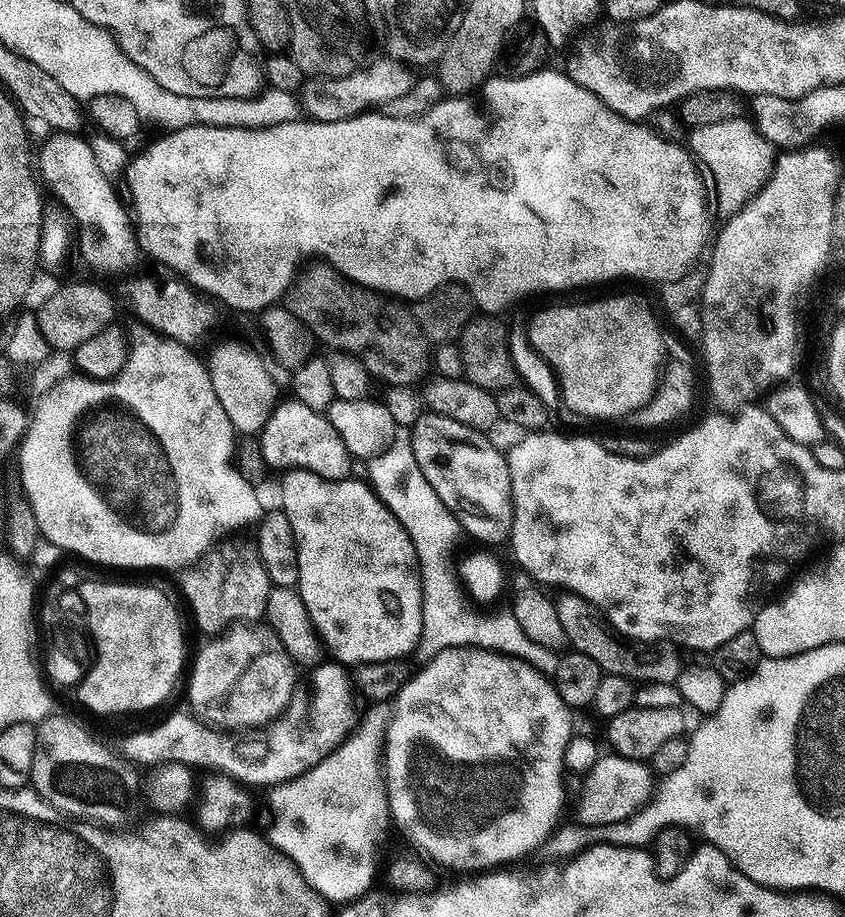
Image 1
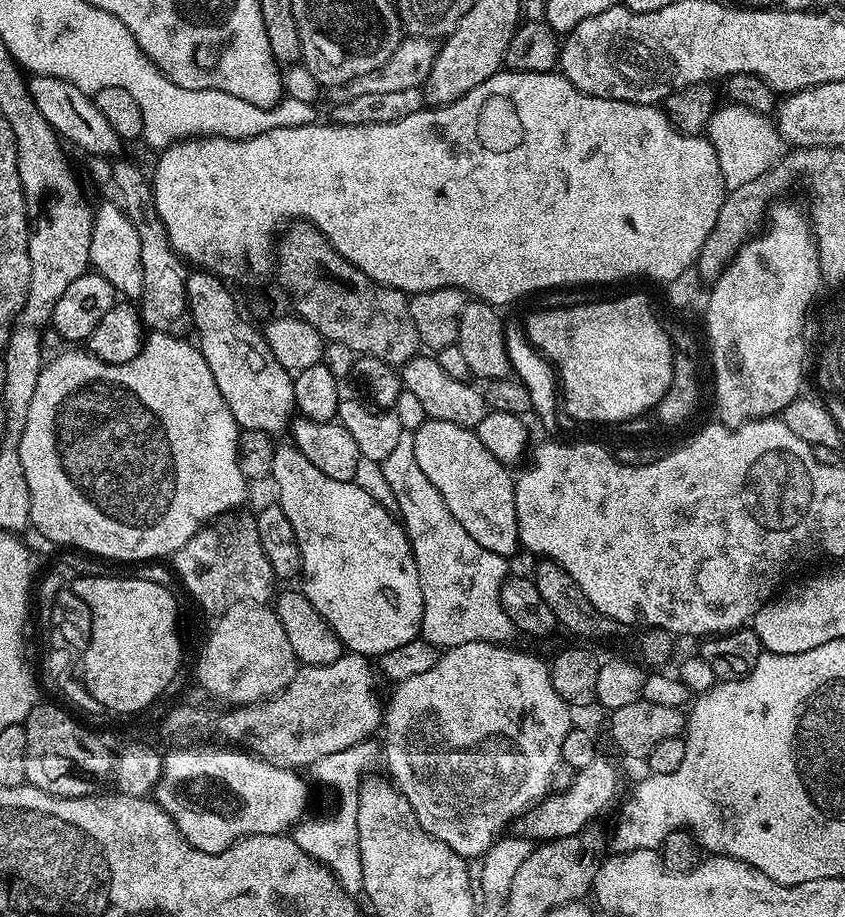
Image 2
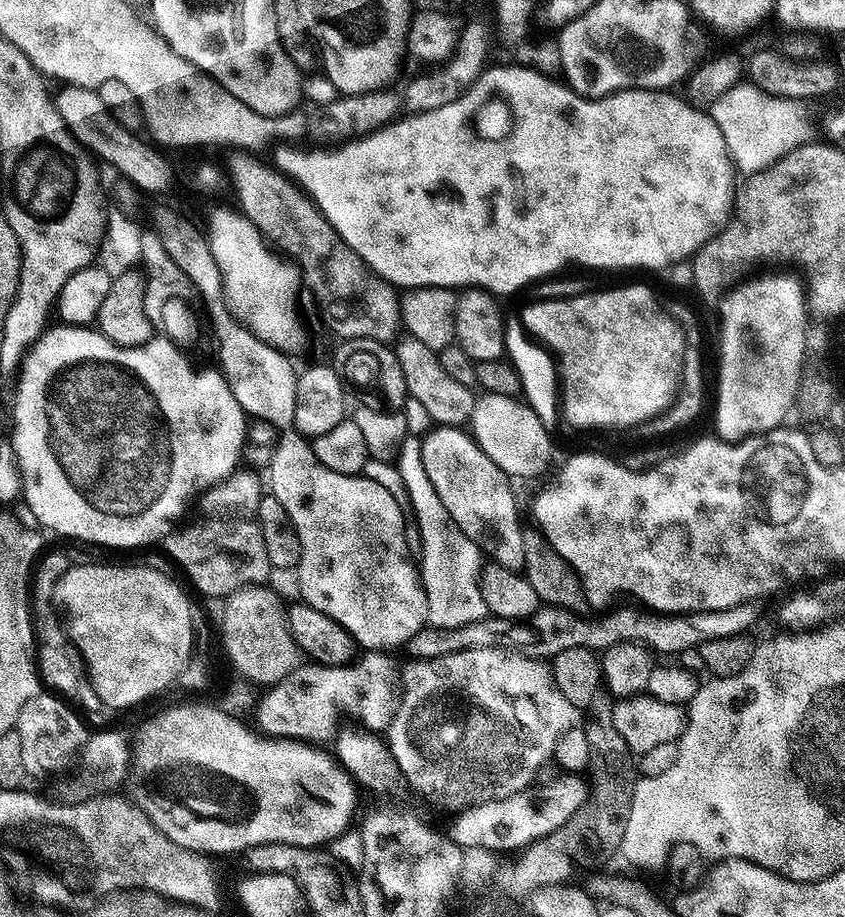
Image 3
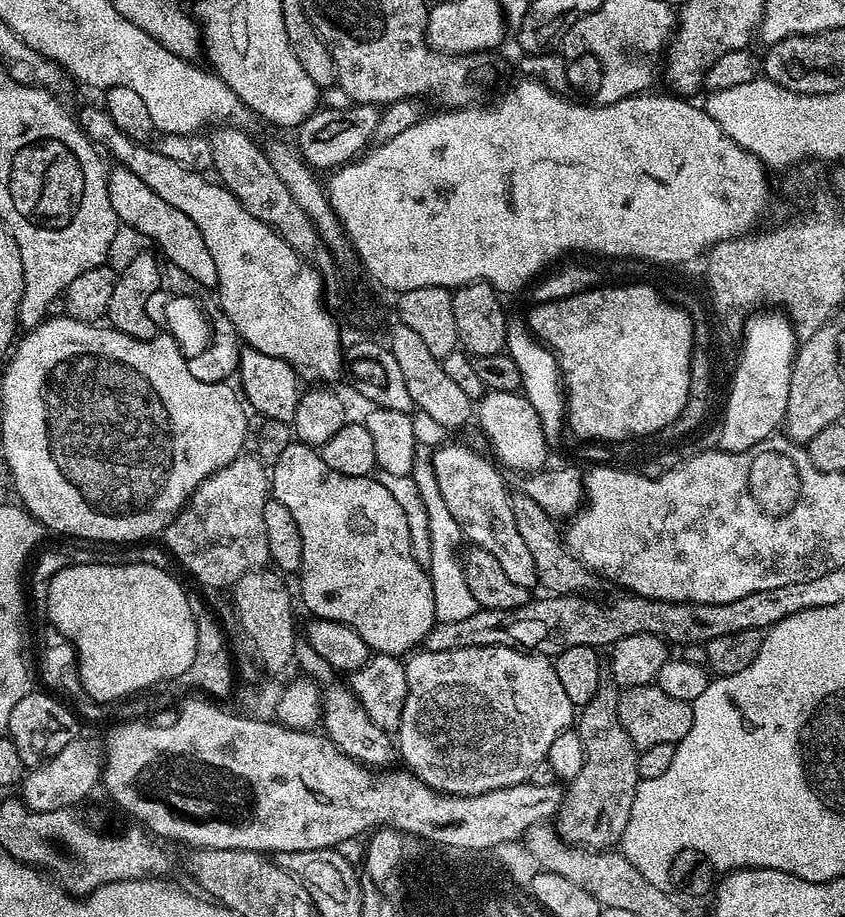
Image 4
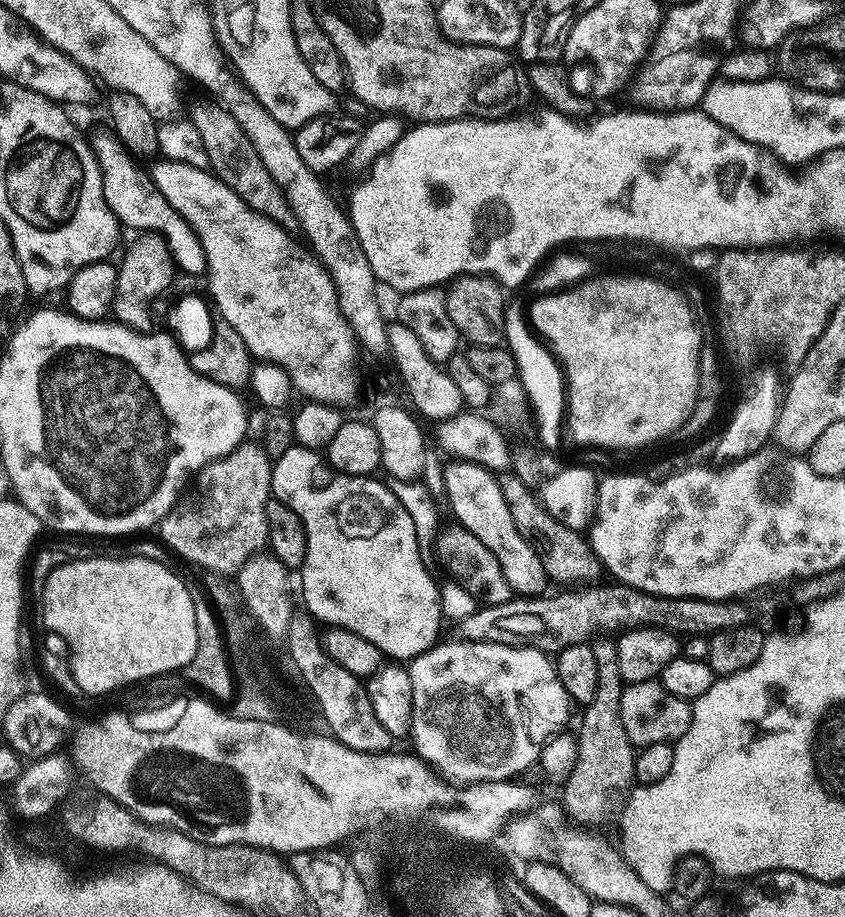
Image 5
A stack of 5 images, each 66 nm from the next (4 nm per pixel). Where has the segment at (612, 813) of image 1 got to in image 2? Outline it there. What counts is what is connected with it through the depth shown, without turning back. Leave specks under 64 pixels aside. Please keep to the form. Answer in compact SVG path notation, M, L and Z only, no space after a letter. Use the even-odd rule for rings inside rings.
M604 758L590 762L590 766L579 769L573 776L576 777L561 792L553 791L524 813L522 832L529 840L547 842L577 836L583 828L596 822L596 819L615 802L616 795L620 792L620 772Z

